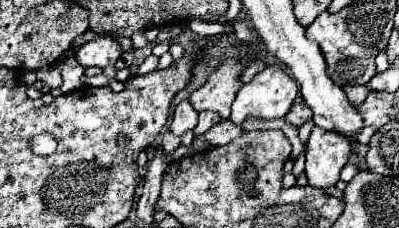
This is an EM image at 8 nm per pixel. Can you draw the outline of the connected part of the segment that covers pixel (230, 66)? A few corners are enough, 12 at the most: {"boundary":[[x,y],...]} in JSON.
{"boundary":[[227,60],[189,98],[197,112],[231,112],[243,62]]}

